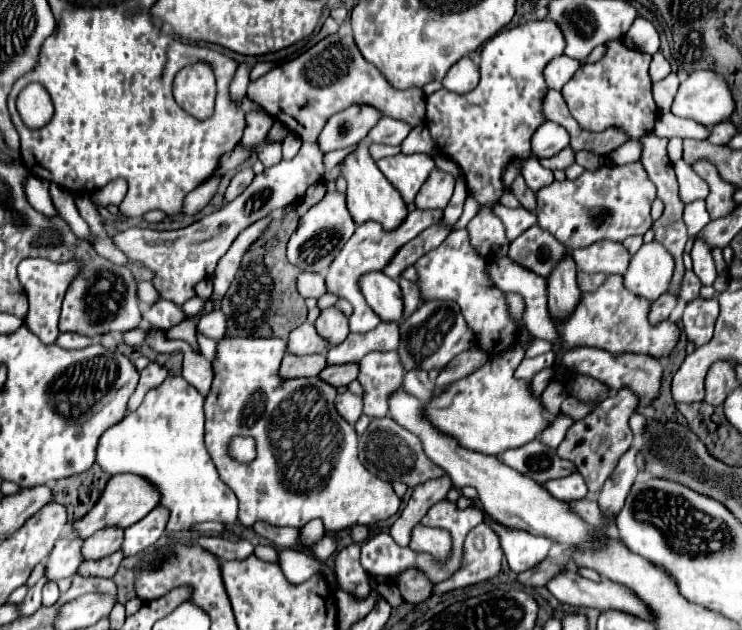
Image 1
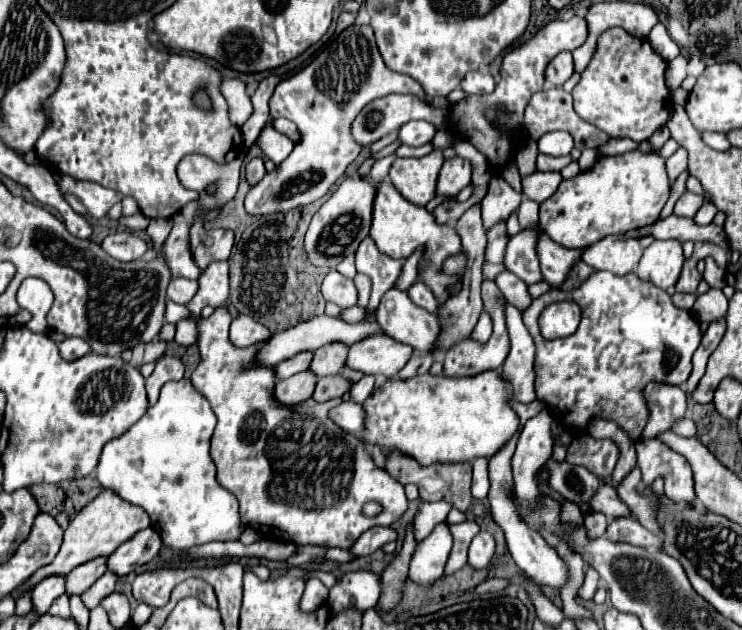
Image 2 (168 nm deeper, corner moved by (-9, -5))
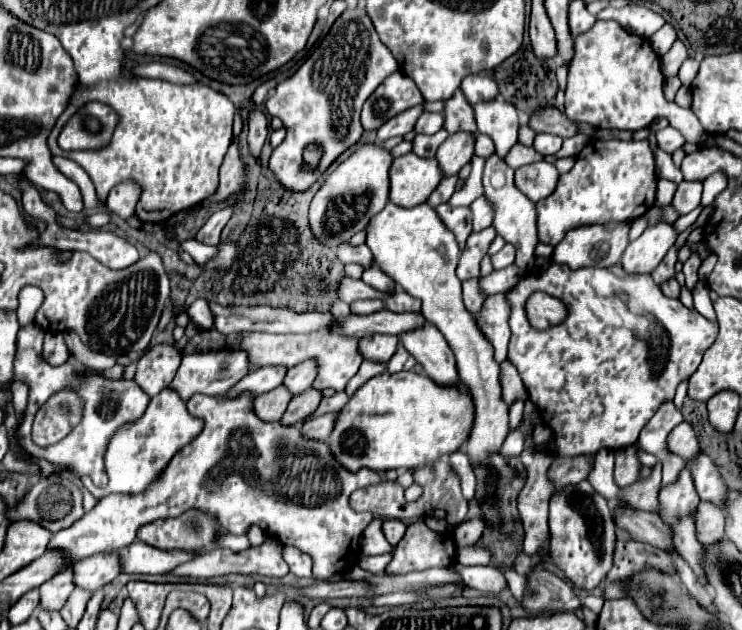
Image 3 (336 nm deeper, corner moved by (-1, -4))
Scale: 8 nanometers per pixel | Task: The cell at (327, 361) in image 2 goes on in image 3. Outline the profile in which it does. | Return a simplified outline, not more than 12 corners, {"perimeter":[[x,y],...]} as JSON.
{"perimeter":[[314,362],[286,372],[282,384],[292,396],[314,382]]}

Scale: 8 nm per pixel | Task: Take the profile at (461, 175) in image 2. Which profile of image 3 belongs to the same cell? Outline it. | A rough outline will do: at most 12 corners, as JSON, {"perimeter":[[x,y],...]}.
{"perimeter":[[472,132],[450,134],[436,152],[444,176],[474,156]]}

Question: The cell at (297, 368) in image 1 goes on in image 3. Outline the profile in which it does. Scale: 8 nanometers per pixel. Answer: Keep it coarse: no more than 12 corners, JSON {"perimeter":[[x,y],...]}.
{"perimeter":[[278,386],[254,398],[254,414],[264,422],[282,418],[290,394]]}

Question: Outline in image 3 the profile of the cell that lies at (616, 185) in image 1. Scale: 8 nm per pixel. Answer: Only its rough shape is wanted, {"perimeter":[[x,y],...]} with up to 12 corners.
{"perimeter":[[596,140],[536,204],[542,244],[654,206],[648,140]]}

